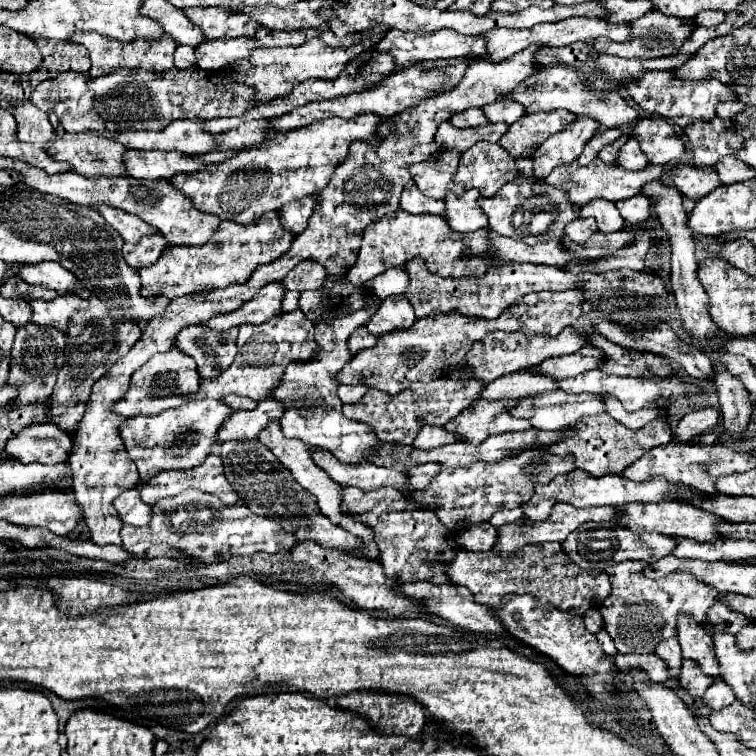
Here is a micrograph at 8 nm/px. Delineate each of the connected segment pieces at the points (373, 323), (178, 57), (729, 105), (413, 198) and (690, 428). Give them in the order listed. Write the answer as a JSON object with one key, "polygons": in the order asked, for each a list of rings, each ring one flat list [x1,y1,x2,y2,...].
{"polygons":[[[389,296,381,302,379,310,369,320,367,330,375,336,383,336,391,330,411,328,411,324,415,320,417,320,417,316,411,308,411,302,405,296]],[[177,46,175,50,175,66,177,68,191,68,195,64,195,50,189,46]],[[723,102,717,106,717,116,719,118,735,118,737,114,741,114,747,106,743,102]],[[409,184,401,196,401,210,409,212,409,214,445,216,445,202,435,200,435,198,427,198,419,192,419,188,415,184]],[[701,408,701,410,693,410,687,416,683,416,679,420,679,426,675,430,675,442,687,442,691,440,695,434,701,434,713,426,719,424,719,416,721,412,717,408]]]}

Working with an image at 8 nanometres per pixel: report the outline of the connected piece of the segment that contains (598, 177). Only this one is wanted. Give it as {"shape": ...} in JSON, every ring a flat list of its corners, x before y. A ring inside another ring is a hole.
{"shape":[[599,158,593,160,589,166,579,166,577,162,571,162,571,164,563,164,561,168,555,168,549,176,547,176,547,184,551,186,559,186,563,190,567,190,569,194,569,200,573,202,573,206,581,208,585,206,587,202,595,200,595,198,605,198,609,202,619,202,619,200,627,200,631,196,637,196,641,194,643,190,643,184,649,184,649,182,661,182,665,178,665,168,663,166,647,166,645,170,637,170,637,172,631,172,631,170,625,170,621,166,609,166,605,162,601,162]]}

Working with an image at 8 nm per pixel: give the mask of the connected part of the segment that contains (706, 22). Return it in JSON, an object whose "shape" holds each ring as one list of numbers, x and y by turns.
{"shape":[[704,10,696,16,695,22,699,26,712,27,722,23,725,17,726,13,723,11]]}

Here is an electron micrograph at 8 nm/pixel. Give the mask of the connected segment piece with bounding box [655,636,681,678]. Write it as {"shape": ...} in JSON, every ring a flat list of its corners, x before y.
{"shape":[[673,636,671,640,659,642,657,648,655,648,655,654,659,658,663,658,669,668,673,668,671,670,671,678,677,678,679,676,679,668,681,668,681,664,679,664,679,656,681,656,681,652,679,652,679,640]]}

